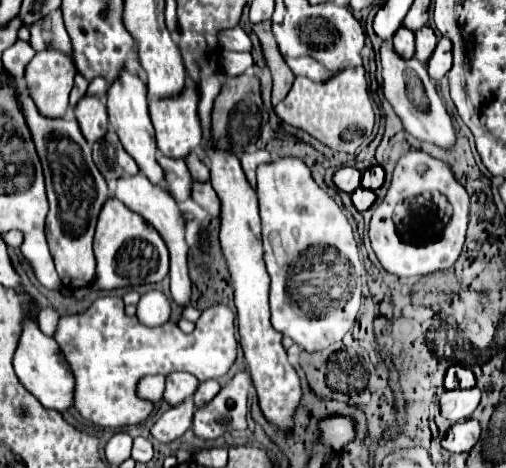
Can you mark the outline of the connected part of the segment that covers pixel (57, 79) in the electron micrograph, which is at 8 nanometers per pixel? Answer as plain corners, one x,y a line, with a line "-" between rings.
42,50
24,70
28,96
46,118
64,118
76,66
58,50

